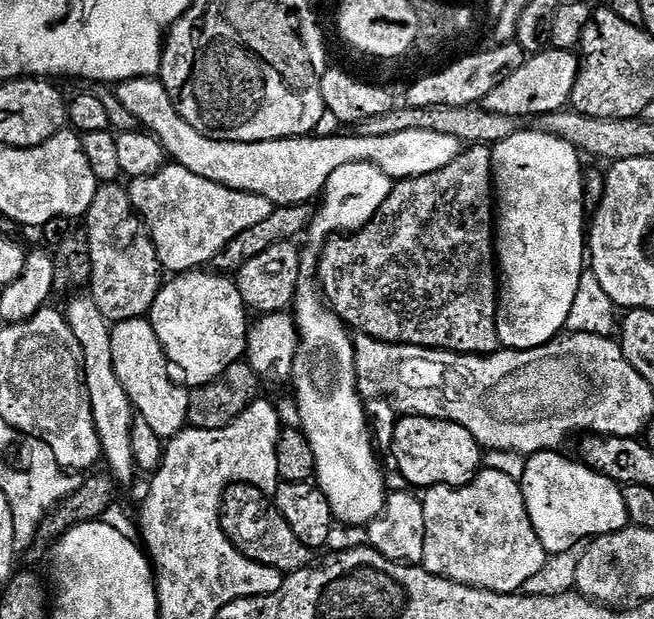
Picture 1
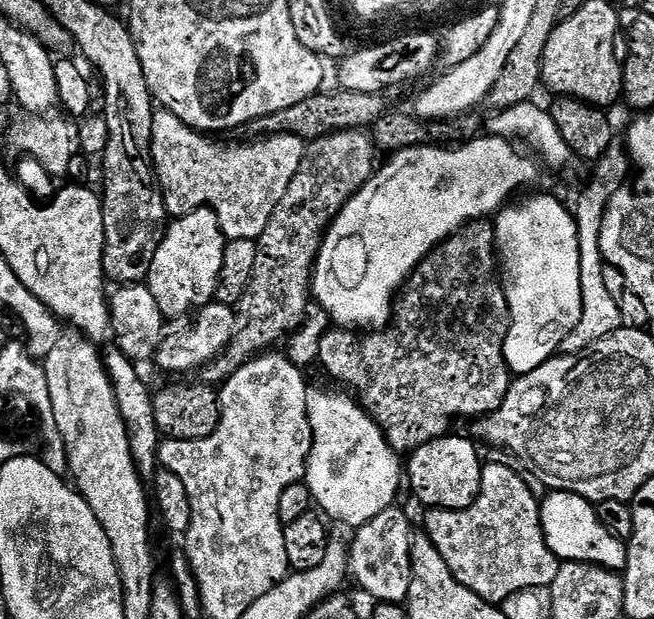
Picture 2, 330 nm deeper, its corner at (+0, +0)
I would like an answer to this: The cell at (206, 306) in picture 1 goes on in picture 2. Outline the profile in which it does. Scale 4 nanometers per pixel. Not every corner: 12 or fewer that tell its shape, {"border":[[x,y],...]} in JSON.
{"border":[[211,208],[175,217],[146,286],[164,318],[213,303],[226,237]]}

